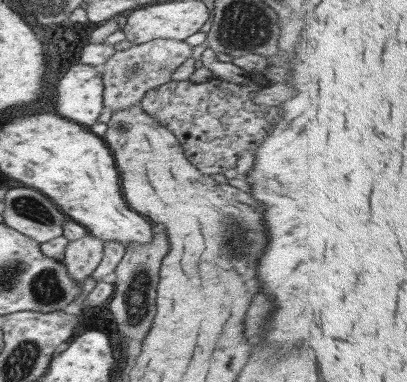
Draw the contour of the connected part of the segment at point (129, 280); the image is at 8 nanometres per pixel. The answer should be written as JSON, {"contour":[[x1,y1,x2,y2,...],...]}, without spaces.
{"contour":[[154,227,154,235,150,242,138,244,131,242,126,244,123,260,118,264,111,278,114,282,114,298,110,302,110,312,114,316,118,332,126,340,143,341,153,323,157,313,155,296,159,284,160,266,163,265,164,257,171,249,170,239,163,228]]}

